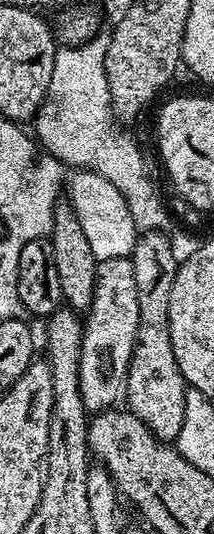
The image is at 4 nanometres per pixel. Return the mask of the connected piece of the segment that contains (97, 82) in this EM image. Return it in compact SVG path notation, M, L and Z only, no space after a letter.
M98 33L92 40L79 46L60 46L55 55L54 70L51 73L48 96L55 109L47 112L47 109L38 110L33 120L33 130L38 146L46 153L52 155L64 166L72 168L90 169L115 183L115 187L125 197L127 207L132 215L133 222L140 232L156 232L164 230L168 223L168 208L164 207L161 197L155 187L154 181L149 175L147 163L132 135L127 131L121 131L115 122L112 110L110 88L106 75L106 53L110 36Z

